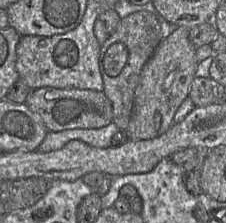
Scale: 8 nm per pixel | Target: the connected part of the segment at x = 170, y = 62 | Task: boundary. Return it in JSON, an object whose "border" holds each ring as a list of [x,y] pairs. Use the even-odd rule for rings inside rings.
{"border":[[[177,27],[167,38],[163,39],[151,58],[144,65],[134,95],[134,105],[131,120],[126,132],[129,140],[147,140],[161,136],[173,124],[174,116],[182,102],[189,95],[190,86],[194,80],[198,63],[195,58],[196,47],[189,40],[190,29]]]}

